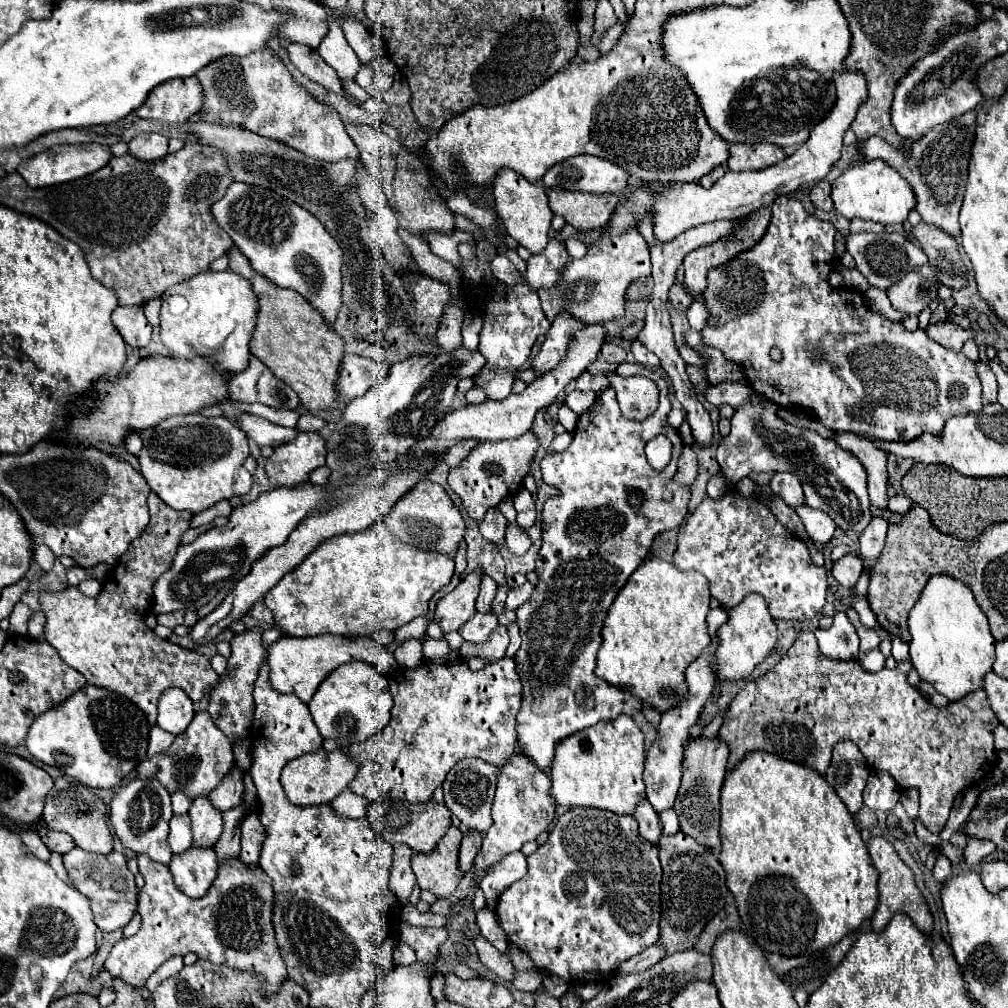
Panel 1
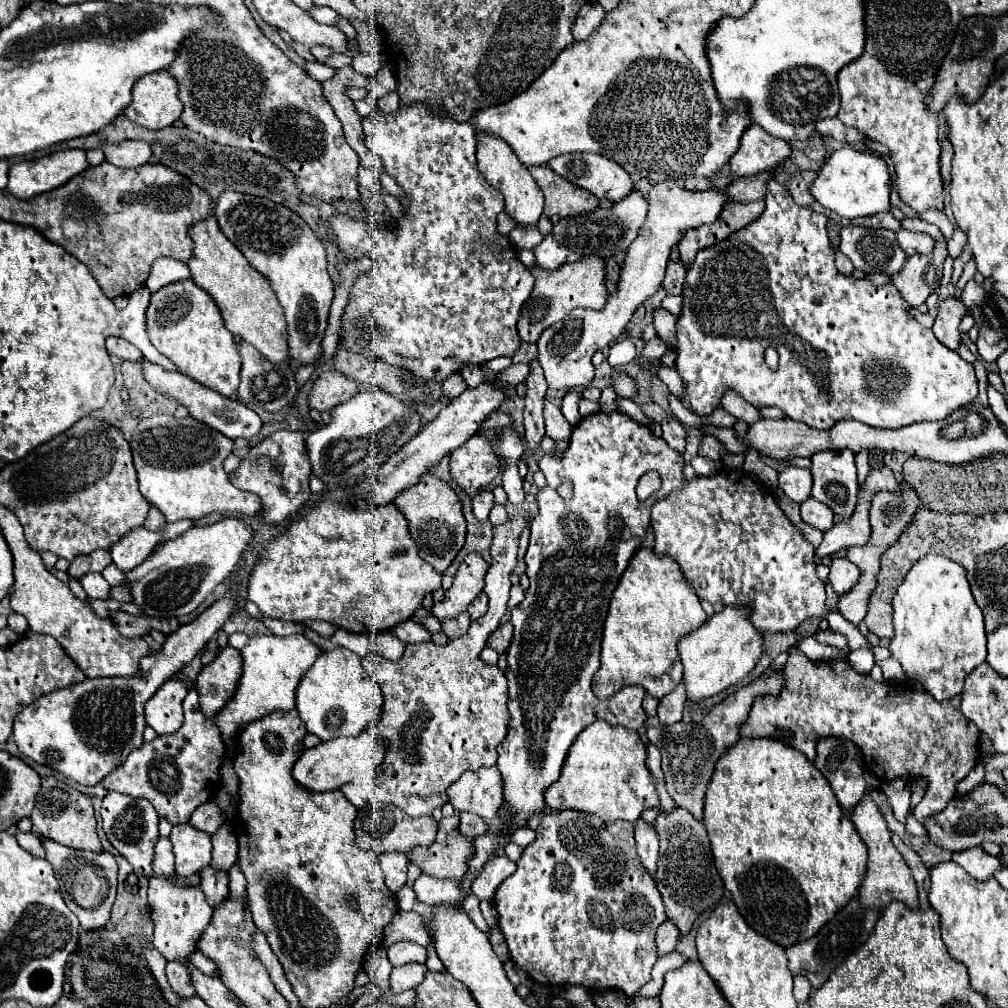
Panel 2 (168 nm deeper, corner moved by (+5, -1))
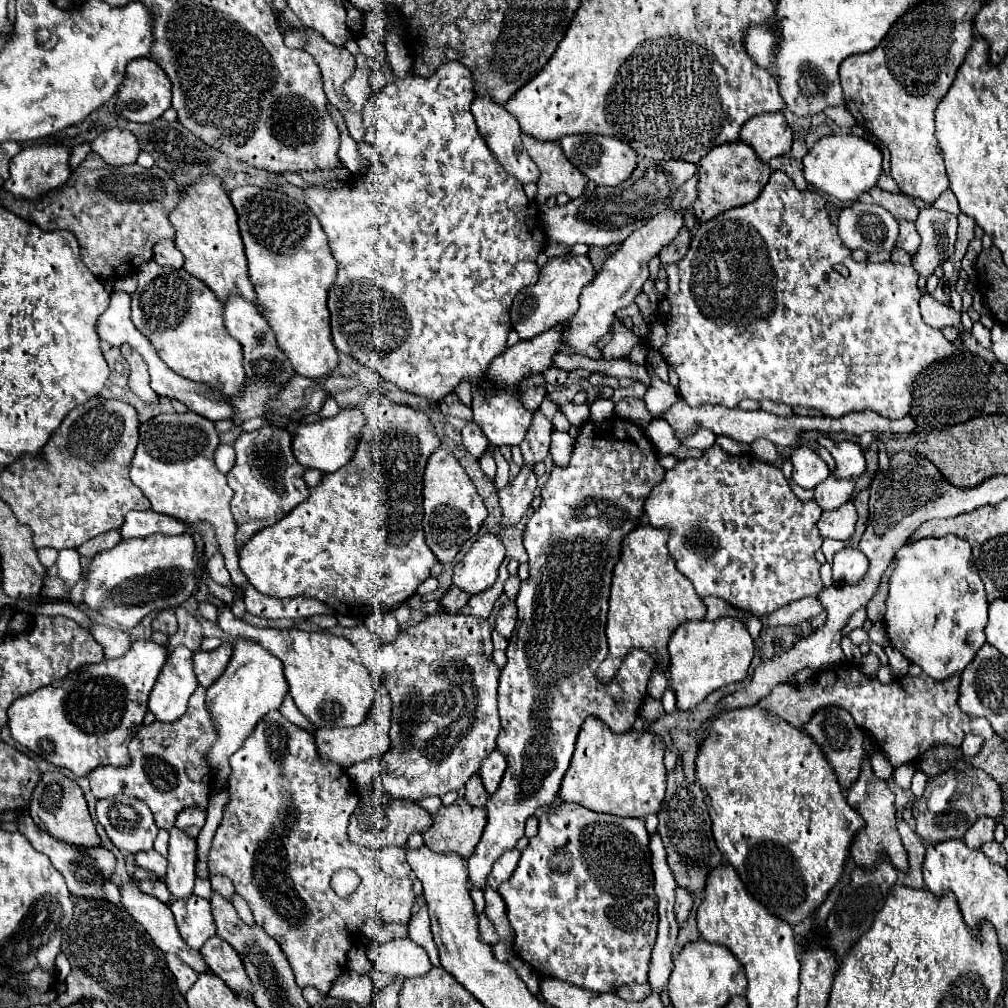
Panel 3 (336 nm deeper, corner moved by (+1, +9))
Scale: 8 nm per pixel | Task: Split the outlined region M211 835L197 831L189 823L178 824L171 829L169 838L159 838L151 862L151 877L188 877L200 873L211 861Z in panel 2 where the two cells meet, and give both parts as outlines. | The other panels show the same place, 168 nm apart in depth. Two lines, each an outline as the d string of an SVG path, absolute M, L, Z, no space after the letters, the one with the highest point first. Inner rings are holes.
M189 823L171 829L169 841L175 856L175 878L200 873L211 861L211 835L197 831Z
M159 838L155 845L153 861L151 862L151 877L173 878L175 872L175 856L169 838Z

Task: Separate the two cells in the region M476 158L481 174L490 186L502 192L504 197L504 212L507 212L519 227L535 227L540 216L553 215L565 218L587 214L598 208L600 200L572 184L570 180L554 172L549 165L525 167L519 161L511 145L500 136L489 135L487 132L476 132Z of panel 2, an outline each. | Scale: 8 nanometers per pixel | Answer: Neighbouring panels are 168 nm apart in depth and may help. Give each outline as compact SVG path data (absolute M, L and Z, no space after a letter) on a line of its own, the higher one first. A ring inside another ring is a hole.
M476 132L476 158L481 174L490 186L502 192L504 212L507 212L519 227L535 227L543 213L544 195L539 185L531 177L528 167L523 166L511 145L500 136L489 135L487 132Z
M549 165L531 166L528 170L543 191L542 214L545 216L556 215L560 218L579 216L598 208L600 200L594 194L572 184L570 180L554 172Z

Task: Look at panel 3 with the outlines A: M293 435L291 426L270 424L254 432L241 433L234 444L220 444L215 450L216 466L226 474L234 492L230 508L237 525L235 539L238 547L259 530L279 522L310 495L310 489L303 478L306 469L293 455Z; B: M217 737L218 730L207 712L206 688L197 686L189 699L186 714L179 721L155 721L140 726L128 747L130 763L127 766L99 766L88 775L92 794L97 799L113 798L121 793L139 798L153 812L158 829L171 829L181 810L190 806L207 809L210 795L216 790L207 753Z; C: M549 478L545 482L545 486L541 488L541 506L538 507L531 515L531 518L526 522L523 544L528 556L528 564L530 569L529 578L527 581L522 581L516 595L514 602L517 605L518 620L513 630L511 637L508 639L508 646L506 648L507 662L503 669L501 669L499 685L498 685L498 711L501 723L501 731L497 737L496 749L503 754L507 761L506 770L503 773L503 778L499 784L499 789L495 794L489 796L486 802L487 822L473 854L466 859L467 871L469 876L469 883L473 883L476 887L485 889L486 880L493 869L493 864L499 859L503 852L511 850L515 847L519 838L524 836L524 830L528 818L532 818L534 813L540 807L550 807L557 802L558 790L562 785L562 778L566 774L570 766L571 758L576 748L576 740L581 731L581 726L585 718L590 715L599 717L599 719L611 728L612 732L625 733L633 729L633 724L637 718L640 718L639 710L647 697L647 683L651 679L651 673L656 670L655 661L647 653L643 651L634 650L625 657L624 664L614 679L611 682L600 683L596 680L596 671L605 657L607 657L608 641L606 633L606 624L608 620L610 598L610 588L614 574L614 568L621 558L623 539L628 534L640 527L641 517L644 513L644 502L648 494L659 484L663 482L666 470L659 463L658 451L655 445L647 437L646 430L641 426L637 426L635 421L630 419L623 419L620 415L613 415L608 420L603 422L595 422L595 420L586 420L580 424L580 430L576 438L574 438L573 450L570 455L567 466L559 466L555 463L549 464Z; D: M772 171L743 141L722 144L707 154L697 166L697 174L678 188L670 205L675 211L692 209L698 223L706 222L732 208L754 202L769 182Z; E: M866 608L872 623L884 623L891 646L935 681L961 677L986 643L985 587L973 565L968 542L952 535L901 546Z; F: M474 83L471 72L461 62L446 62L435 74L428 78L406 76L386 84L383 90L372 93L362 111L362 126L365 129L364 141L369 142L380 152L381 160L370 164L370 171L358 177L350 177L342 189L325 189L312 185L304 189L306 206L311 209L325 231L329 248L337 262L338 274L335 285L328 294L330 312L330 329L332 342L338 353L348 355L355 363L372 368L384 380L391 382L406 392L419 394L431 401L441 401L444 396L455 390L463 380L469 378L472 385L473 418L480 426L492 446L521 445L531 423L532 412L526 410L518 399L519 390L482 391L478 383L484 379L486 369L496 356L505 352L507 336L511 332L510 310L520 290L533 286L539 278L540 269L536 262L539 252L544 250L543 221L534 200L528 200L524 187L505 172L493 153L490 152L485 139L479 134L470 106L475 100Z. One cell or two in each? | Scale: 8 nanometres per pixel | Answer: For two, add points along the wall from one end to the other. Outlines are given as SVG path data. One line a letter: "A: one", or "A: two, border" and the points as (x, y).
A: two, border (232, 444), (235, 461), (226, 474)
B: one
C: one
D: two, border (697, 174), (697, 196), (692, 203), (692, 208)
E: two, border (895, 557), (895, 566), (888, 582), (884, 622)
F: one

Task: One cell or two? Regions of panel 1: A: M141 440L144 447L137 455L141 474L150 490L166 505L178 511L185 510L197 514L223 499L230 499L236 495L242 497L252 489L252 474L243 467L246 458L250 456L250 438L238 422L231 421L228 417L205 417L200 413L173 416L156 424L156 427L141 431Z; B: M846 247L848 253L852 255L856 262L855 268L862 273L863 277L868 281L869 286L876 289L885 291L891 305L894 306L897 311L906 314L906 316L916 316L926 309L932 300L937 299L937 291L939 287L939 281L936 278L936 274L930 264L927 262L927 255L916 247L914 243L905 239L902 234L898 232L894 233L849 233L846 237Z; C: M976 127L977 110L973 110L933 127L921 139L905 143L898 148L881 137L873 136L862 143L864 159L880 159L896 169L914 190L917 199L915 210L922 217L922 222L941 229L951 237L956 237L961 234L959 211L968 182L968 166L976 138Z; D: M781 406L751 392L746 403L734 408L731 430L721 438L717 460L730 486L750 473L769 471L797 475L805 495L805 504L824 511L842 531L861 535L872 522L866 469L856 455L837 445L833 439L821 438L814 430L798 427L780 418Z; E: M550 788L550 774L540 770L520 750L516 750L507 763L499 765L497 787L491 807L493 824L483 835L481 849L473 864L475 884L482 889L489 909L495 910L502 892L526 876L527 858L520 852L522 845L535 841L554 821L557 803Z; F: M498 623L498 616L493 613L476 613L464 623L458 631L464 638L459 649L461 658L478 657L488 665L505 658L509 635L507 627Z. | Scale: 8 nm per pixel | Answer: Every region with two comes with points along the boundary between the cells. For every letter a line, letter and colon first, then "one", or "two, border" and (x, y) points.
A: one
B: two, border (927, 263), (912, 268), (885, 291)
C: one
D: one
E: two, border (519, 852), (508, 853), (495, 862), (481, 876), (477, 885)
F: two, border (498, 624), (482, 642), (464, 641)

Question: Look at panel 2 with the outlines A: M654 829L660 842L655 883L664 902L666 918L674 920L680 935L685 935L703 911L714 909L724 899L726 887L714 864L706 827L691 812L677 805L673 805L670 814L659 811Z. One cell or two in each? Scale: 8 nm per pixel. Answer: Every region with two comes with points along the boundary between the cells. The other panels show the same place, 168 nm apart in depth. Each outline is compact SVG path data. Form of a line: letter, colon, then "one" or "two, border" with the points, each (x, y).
A: one

